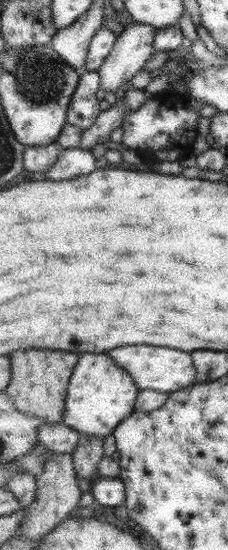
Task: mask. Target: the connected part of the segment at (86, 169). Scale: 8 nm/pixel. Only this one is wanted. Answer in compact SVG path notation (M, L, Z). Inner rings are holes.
M63 148L56 165L46 172L48 180L62 181L78 176L90 175L98 169L98 161L94 153L78 148Z

